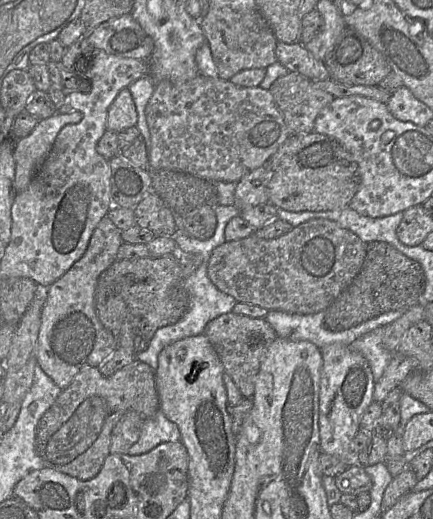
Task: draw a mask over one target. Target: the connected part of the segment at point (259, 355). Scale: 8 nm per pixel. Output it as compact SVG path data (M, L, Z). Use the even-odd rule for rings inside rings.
M233 311L208 322L204 334L213 345L224 367L245 398L252 398L255 379L262 359L270 344L277 338L276 332L265 318L249 317Z

